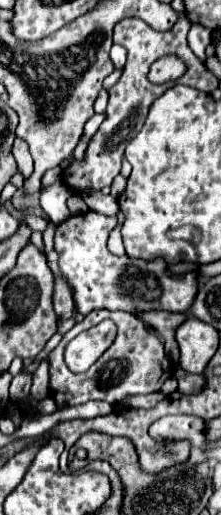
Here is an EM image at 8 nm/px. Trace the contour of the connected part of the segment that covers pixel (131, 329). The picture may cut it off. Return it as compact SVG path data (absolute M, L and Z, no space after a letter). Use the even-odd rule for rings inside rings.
M94 310L88 316L84 316L82 322L78 322L72 330L68 330L62 336L60 344L48 354L48 360L50 360L50 396L54 398L54 402L60 410L70 408L70 406L78 406L78 404L86 404L90 400L118 404L130 396L158 392L160 386L172 376L172 370L174 370L168 356L164 356L164 346L162 346L160 338L150 328L146 328L134 314L112 312L112 310ZM104 318L110 318L118 326L116 340L94 362L94 366L90 366L84 374L68 372L68 368L64 364L64 356L62 356L66 344L76 334L80 334L80 330L88 330L88 328L96 326L98 322L102 322Z

